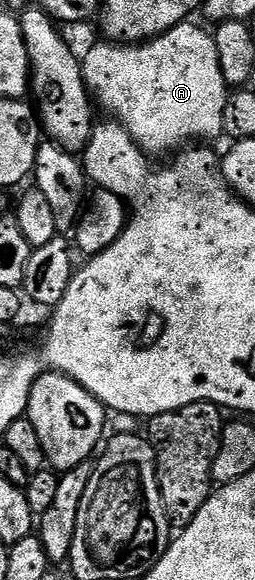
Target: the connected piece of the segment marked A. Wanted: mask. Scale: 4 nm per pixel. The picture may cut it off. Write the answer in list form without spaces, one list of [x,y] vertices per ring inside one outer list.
[[[192,21],[180,23],[166,34],[145,43],[115,44],[100,41],[100,44],[83,55],[81,67],[85,87],[94,93],[97,102],[100,101],[111,114],[109,116],[124,126],[132,139],[151,156],[156,157],[158,153],[172,150],[175,152],[193,143],[208,143],[204,141],[223,136],[222,118],[230,88],[222,77],[215,36],[192,24]]]

